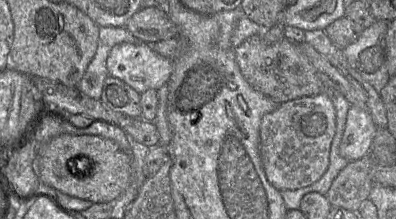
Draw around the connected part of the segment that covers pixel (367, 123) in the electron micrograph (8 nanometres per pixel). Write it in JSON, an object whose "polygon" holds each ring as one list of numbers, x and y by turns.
{"polygon":[[351,105,339,147,340,155,354,161,369,154,377,128,368,110]]}

